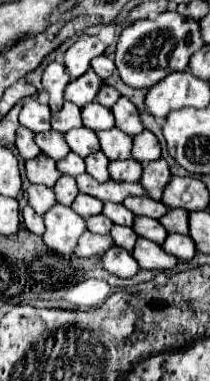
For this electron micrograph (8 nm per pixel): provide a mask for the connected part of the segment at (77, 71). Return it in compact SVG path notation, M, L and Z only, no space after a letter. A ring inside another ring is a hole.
M82 34L64 54L64 68L70 76L70 80L76 80L80 78L88 68L90 68L90 60L94 56L100 56L104 54L106 46L96 38L96 36L88 36L88 34Z

